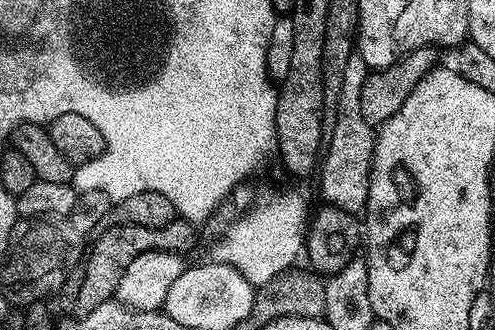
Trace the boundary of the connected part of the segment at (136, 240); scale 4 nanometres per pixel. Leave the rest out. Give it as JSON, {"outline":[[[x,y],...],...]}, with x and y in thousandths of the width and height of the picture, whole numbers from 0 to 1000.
{"outline":[[[358,664],[335,676],[335,688],[319,688],[317,694],[271,688],[269,682],[232,682],[208,697],[184,733],[174,767],[174,788],[166,803],[170,842],[164,845],[162,879],[154,888],[154,912],[164,924],[164,939],[176,942],[228,909],[255,809],[263,809],[263,794],[269,785],[279,785],[279,773],[313,755],[325,755],[337,767],[370,770],[372,755],[384,752],[394,736],[396,694],[398,685],[390,673]]]}

